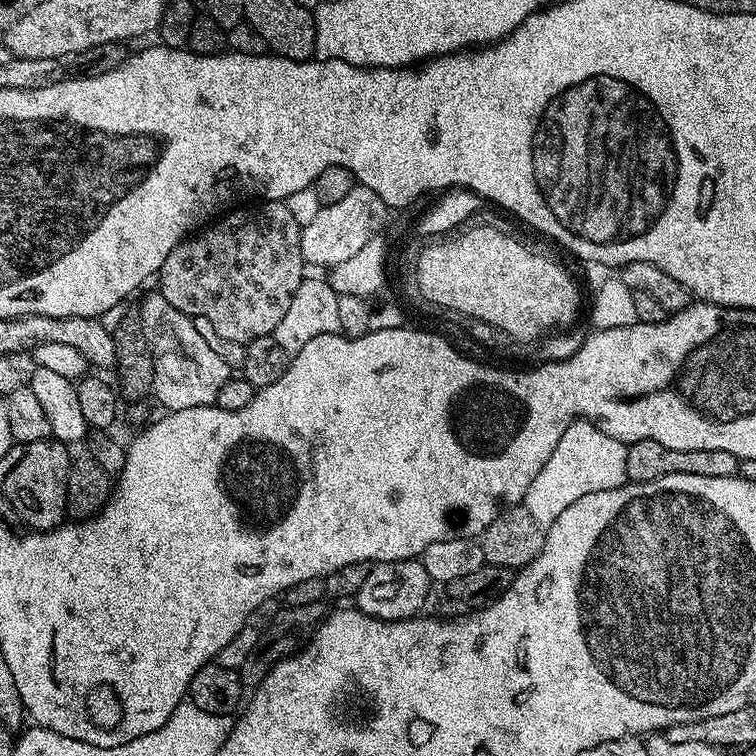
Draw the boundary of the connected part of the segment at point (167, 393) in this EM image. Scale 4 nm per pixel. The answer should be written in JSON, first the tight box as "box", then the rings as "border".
{"box":[138,290,230,412],"border":[[[158,290],[145,298],[138,315],[152,347],[152,357],[156,360],[152,383],[154,400],[168,412],[215,405],[218,390],[222,390],[230,378],[230,369],[218,354],[214,354],[214,350],[210,350],[210,339],[200,333],[201,325],[193,317],[182,314],[182,310],[174,310]]]}

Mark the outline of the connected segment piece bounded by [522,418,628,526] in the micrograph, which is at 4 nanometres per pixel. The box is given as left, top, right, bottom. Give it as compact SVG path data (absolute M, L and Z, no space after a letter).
M579 419L558 438L558 446L546 458L546 466L530 482L530 490L526 490L522 506L541 526L553 524L566 510L566 506L574 506L578 498L586 498L586 494L594 494L598 490L610 490L622 486L628 480L626 474L626 454L628 445L620 440L610 438L592 421Z

